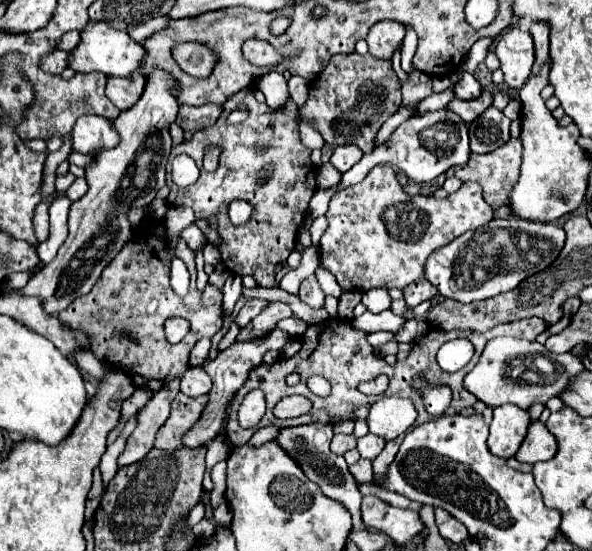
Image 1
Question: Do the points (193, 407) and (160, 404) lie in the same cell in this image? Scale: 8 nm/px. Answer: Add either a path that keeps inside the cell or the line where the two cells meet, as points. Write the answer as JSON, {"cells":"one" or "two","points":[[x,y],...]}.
{"cells":"two","points":[[156,437],[162,424],[169,418],[174,398],[181,392]]}

